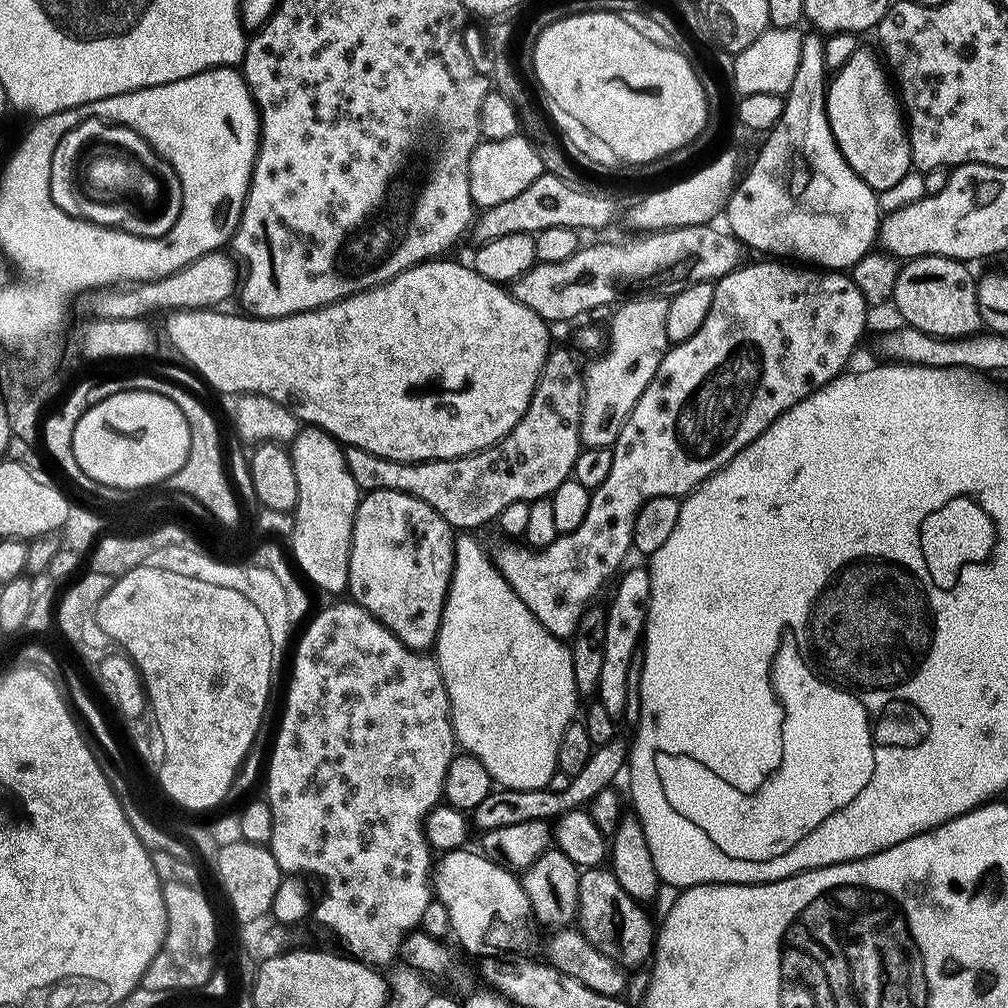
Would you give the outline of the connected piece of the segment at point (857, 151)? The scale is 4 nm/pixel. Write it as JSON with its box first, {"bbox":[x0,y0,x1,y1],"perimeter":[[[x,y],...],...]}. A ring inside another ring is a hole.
{"bbox":[828,52,913,194],"perimeter":[[[856,52],[837,76],[835,73],[828,89],[828,117],[846,162],[878,194],[894,190],[913,171],[906,116],[877,53]]]}

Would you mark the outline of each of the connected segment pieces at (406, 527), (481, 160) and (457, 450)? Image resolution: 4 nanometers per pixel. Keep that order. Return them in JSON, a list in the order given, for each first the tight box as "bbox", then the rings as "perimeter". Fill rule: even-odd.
[{"bbox":[348,492,457,653],"perimeter":[[[401,492],[367,493],[356,511],[348,583],[351,599],[382,622],[382,626],[389,628],[410,650],[427,653],[435,649],[456,565],[457,539],[453,528],[434,510],[430,510],[426,502]]]},{"bbox":[470,134,545,210],"perimeter":[[[521,134],[505,140],[484,140],[470,158],[470,194],[477,209],[487,210],[518,198],[522,190],[534,186],[540,176],[545,175],[544,163],[536,145]]]},{"bbox":[164,258,554,464],"perimeter":[[[452,258],[428,261],[427,271],[436,272],[440,268],[440,291],[432,298],[424,290],[402,290],[403,281],[399,279],[391,280],[389,283],[372,288],[357,296],[346,298],[337,304],[326,306],[322,310],[324,316],[332,316],[335,312],[348,312],[351,308],[354,319],[360,320],[364,316],[364,332],[369,336],[369,340],[365,344],[356,340],[353,344],[342,345],[336,352],[337,358],[340,359],[340,365],[324,364],[324,348],[330,347],[332,340],[326,333],[320,332],[320,318],[322,318],[320,312],[303,312],[297,316],[287,316],[277,320],[258,320],[247,314],[227,316],[224,310],[174,312],[167,317],[168,325],[165,326],[164,332],[168,335],[173,350],[190,367],[196,368],[197,374],[216,392],[225,392],[228,396],[234,395],[235,392],[242,392],[241,394],[247,394],[249,397],[272,399],[274,402],[280,403],[281,406],[291,409],[293,415],[305,425],[323,428],[335,440],[340,441],[341,445],[352,450],[361,448],[383,460],[393,460],[403,464],[457,460],[460,457],[473,456],[476,453],[486,451],[502,438],[506,438],[506,434],[510,434],[510,430],[514,430],[514,426],[518,426],[518,422],[522,422],[526,410],[530,410],[530,402],[534,398],[536,388],[540,385],[548,355],[552,353],[554,347],[554,341],[552,341],[553,329],[548,321],[542,319],[534,310],[530,310],[530,306],[522,306],[522,302],[518,302],[512,297],[511,291],[482,278],[475,268],[467,263],[464,264],[455,264]]]}]

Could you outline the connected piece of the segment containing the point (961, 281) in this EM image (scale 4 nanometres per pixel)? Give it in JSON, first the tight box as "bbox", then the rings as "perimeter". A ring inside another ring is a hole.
{"bbox":[892,256,985,340],"perimeter":[[[923,256],[909,261],[901,267],[892,301],[893,307],[896,306],[909,327],[922,330],[924,334],[930,334],[939,340],[964,340],[968,336],[981,335],[985,323],[978,306],[978,280],[977,277],[972,277],[968,268],[971,267],[965,261],[941,256]]]}

